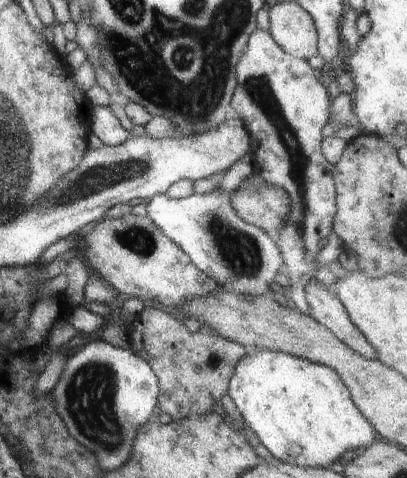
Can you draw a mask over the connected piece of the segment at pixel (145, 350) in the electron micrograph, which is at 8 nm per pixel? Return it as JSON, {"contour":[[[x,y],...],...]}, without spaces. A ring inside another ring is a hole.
{"contour":[[[156,304],[146,305],[140,322],[132,324],[128,335],[131,351],[145,360],[158,377],[157,412],[166,412],[172,421],[214,411],[214,404],[228,395],[236,364],[248,354],[246,346],[224,338],[206,324],[195,333],[188,331],[182,317]]]}

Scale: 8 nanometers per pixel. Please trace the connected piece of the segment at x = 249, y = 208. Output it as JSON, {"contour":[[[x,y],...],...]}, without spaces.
{"contour":[[[256,174],[248,176],[230,199],[236,214],[276,240],[283,230],[291,204],[288,193],[264,183]]]}

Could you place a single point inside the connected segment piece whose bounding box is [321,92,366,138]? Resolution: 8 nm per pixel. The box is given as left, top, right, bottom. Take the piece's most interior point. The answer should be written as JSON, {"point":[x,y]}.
{"point":[341,113]}

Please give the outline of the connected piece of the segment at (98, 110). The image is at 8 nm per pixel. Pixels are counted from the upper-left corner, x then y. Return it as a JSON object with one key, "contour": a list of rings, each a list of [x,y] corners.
{"contour":[[[93,106],[90,113],[91,130],[105,145],[117,147],[132,137],[131,133],[120,125],[109,107]]]}

